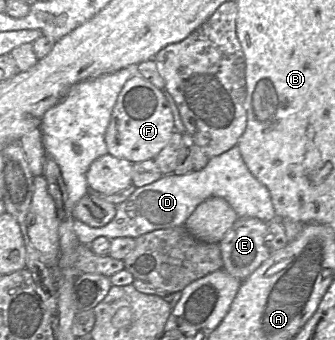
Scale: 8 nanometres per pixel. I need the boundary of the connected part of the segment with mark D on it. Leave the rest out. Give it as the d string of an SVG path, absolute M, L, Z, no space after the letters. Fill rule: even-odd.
M235 145L221 155L209 158L207 165L200 171L191 171L186 175L163 175L149 185L136 188L125 201L116 205L116 215L107 225L95 228L75 219L73 228L80 243L88 246L98 237L106 237L110 240L117 237L135 239L154 230L183 226L195 208L210 197L219 197L226 200L234 209L238 218L253 217L264 222L270 222L276 218L268 189L251 174L242 159L239 148Z

